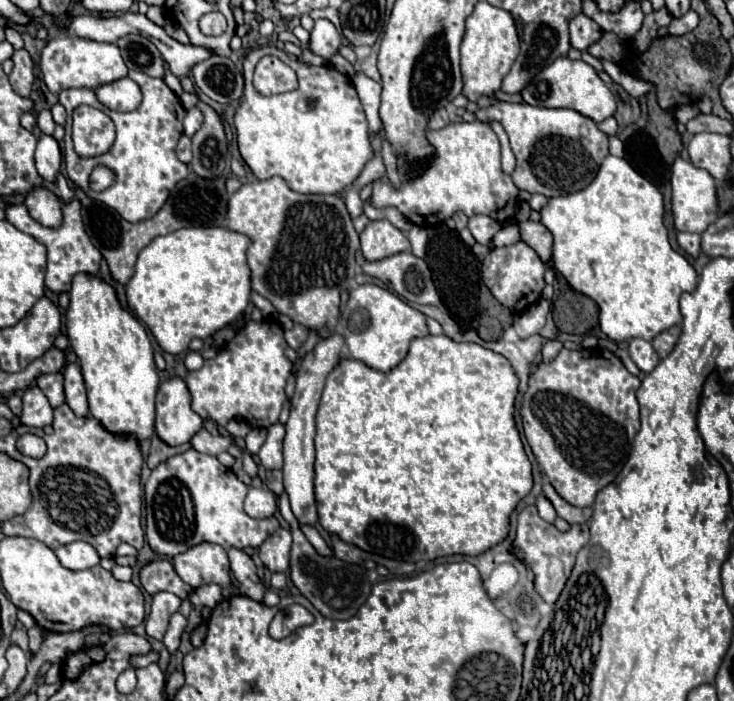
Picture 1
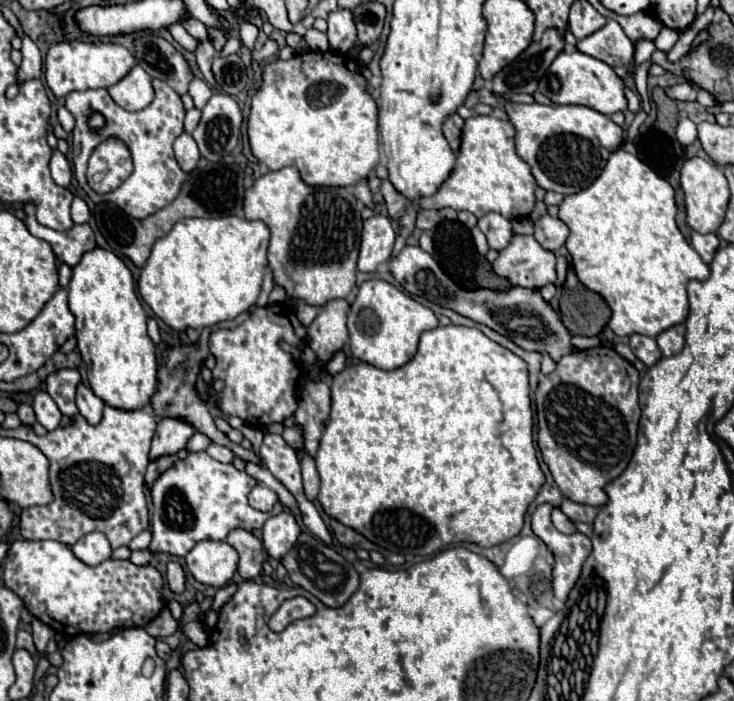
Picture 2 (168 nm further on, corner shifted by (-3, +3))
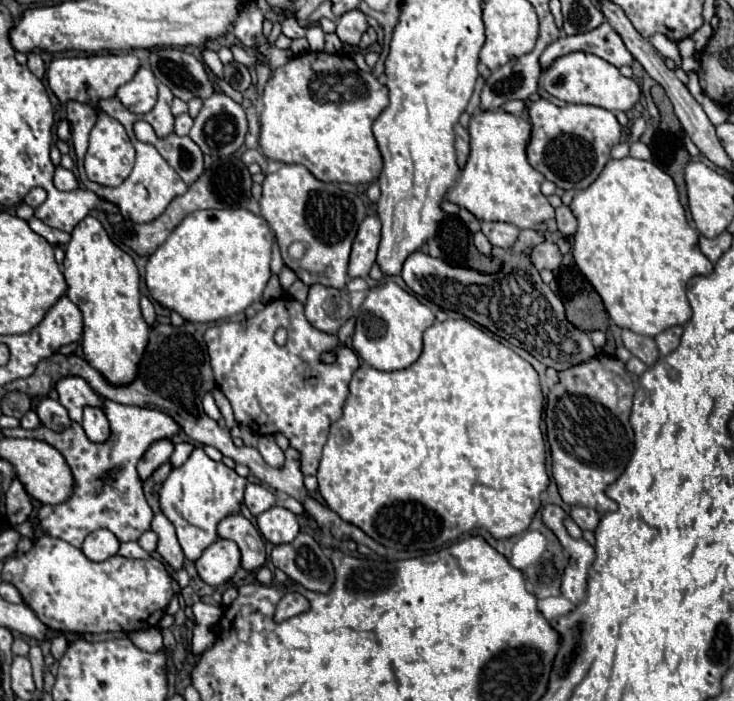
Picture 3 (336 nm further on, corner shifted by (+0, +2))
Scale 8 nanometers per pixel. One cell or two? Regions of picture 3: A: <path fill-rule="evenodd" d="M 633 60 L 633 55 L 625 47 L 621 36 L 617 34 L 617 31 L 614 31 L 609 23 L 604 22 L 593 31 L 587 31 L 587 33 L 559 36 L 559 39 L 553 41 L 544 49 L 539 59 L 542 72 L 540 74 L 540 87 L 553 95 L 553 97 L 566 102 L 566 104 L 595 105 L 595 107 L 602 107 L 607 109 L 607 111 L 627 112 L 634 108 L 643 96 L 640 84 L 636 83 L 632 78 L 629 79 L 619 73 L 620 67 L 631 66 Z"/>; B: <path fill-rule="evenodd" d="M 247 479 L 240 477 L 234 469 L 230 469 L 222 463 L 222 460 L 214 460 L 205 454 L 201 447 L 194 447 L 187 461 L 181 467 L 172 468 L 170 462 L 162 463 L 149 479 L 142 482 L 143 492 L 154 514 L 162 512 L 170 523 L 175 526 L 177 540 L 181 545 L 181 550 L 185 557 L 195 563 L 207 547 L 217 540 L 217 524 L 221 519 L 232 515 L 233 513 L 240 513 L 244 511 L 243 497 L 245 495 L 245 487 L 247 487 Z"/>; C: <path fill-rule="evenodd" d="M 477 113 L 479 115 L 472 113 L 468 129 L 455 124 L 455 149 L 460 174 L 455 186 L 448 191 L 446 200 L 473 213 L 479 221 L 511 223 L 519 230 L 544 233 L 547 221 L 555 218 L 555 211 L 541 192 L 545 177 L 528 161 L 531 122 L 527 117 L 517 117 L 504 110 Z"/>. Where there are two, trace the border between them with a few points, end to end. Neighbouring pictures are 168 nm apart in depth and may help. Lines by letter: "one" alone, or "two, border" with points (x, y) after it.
A: two, border (618, 68), (592, 52), (578, 50), (559, 56), (542, 72)
B: two, border (172, 468), (161, 484), (157, 495), (160, 511)
C: two, border (468, 129), (469, 151), (466, 163), (460, 170)

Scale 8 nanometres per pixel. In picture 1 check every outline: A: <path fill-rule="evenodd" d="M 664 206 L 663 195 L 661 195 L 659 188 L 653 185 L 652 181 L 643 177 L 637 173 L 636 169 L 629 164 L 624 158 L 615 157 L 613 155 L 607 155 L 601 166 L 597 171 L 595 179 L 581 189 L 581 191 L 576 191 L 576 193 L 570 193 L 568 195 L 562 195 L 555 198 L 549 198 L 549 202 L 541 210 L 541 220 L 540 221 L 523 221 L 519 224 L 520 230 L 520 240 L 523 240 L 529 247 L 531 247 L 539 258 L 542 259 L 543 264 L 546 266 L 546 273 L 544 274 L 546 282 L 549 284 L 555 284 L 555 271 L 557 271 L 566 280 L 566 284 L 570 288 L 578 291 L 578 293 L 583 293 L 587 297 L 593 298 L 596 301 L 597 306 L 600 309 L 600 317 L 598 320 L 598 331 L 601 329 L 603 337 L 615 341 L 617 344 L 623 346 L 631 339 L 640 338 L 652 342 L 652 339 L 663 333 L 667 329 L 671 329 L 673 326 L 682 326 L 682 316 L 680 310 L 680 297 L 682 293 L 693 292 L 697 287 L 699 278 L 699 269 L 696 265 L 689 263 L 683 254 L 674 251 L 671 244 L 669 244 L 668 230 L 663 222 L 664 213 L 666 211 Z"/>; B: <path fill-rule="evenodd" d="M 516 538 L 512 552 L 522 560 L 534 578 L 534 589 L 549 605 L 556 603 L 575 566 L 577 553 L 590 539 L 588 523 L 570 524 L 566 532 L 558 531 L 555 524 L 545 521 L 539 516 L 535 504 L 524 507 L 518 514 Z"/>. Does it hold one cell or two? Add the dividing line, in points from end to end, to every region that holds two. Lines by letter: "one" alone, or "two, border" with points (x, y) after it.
A: two, border (539, 222), (552, 234), (551, 260), (556, 270)
B: one

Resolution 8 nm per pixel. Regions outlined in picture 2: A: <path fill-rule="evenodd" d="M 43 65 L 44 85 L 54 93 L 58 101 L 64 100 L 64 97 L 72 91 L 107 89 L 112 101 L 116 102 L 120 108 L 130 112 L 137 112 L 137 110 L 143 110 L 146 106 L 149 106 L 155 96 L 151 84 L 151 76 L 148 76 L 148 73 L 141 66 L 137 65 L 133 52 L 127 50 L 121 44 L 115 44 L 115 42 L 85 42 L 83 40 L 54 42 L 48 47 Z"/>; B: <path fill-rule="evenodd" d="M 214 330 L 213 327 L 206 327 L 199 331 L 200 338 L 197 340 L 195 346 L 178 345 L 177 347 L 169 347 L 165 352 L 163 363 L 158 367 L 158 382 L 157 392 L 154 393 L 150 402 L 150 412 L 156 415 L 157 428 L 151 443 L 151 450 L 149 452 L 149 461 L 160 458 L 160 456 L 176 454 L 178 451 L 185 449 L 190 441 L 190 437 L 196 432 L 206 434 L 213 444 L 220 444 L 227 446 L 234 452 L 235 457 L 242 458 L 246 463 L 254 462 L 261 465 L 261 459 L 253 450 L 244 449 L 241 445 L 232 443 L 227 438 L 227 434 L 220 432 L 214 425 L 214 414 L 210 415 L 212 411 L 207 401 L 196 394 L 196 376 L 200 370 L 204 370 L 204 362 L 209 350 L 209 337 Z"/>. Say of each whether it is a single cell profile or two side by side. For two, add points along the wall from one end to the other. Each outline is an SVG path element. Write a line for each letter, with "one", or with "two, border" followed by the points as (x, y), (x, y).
A: two, border (136, 65), (119, 80), (106, 88)
B: two, border (156, 417), (172, 416), (183, 418), (197, 431)

